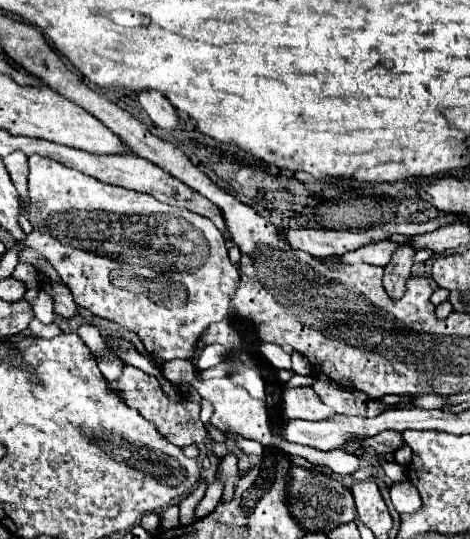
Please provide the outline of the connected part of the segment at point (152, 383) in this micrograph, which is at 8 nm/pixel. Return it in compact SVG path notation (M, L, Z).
M125 365L123 373L115 381L107 381L107 383L111 385L111 391L117 393L123 399L123 403L127 403L129 407L137 409L147 421L155 423L157 431L167 441L171 441L173 445L185 447L185 445L207 443L207 431L205 431L205 427L203 427L201 419L199 419L199 403L197 401L189 401L187 397L181 397L179 401L169 399L163 393L161 383L159 383L159 379L155 375L149 375L149 373L143 373L137 367Z

